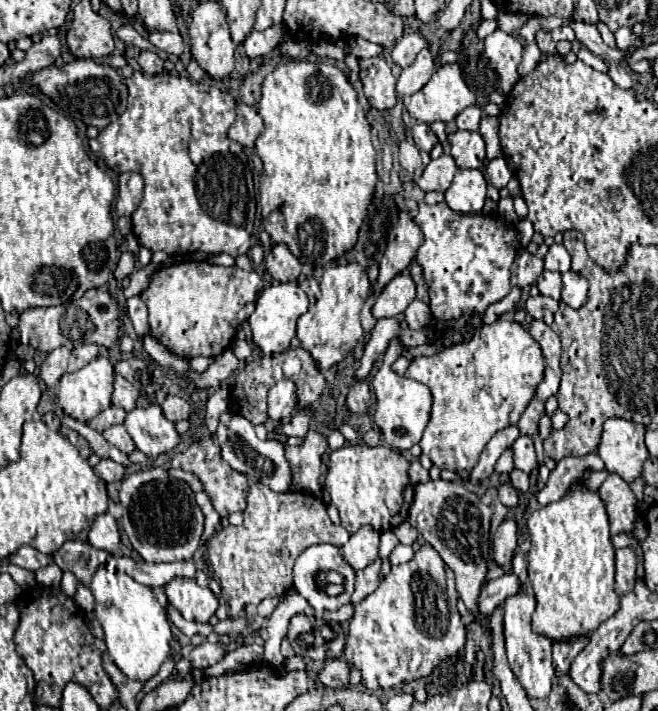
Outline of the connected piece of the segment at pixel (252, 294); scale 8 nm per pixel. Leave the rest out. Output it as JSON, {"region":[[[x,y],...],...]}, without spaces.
{"region":[[[180,262],[158,270],[150,286],[140,294],[148,306],[150,334],[180,358],[222,354],[236,336],[236,314],[248,302],[254,302],[262,290],[262,276],[254,270],[244,272],[238,266],[218,266],[212,262]]]}

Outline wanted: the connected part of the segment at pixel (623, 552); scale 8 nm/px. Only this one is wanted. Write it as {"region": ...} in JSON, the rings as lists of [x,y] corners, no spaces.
{"region":[[[632,546],[615,551],[615,591],[619,596],[630,592],[636,582],[636,552]]]}

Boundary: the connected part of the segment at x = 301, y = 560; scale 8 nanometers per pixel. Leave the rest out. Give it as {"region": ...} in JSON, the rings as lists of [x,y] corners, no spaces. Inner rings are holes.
{"region":[[[332,544],[308,546],[294,564],[294,588],[316,610],[338,610],[340,606],[348,604],[354,592],[354,578],[356,576],[352,572],[352,566],[344,560],[340,548]],[[328,570],[336,570],[346,578],[344,592],[338,596],[328,596],[324,590],[316,586],[316,574]]]}

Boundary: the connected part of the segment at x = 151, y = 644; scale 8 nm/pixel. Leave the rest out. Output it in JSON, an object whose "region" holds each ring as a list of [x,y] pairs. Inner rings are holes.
{"region":[[[115,558],[96,570],[90,590],[96,598],[94,614],[104,630],[108,656],[128,678],[140,682],[150,680],[170,656],[172,632],[166,610],[158,604],[148,586],[136,582],[124,572],[118,572]]]}

